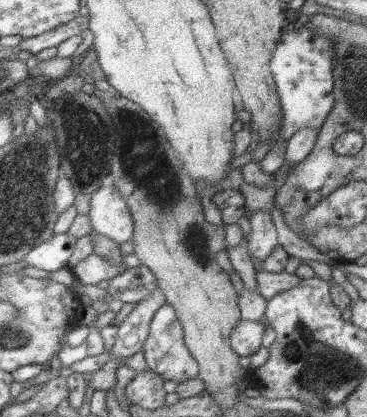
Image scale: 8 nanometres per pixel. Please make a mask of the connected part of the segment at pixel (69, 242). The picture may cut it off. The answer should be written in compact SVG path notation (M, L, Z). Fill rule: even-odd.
M69 233L53 234L47 241L31 249L22 262L47 272L68 268L68 262L78 239Z

